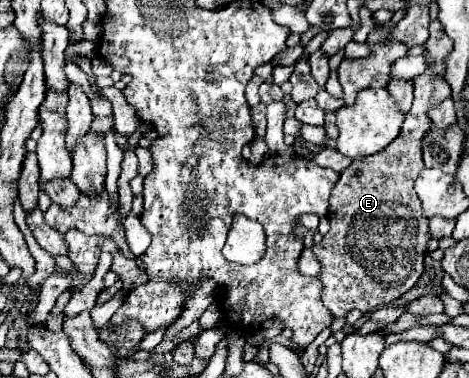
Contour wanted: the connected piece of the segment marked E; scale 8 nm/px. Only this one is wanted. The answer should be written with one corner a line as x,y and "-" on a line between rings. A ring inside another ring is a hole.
426,67
422,75
416,75
412,79
412,85
414,85
414,103
410,113
406,115
400,135
380,153
352,159
352,165
340,173
340,179
330,195
330,211
328,211
330,231
318,245
312,247
312,251
322,263
322,273
318,275
318,279
324,283
322,301
330,309
334,319
346,317
346,313
352,309
360,309
362,313
376,311
380,309
380,305
388,305
400,295
404,295
408,289
412,289
418,277
422,275
426,243
430,235
428,235
428,221
420,211
420,199
414,191
414,181
424,169
420,141
432,123
426,111
430,109
430,105
450,95
450,85
442,79
442,75
434,75
430,67

